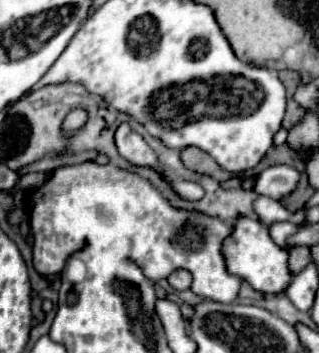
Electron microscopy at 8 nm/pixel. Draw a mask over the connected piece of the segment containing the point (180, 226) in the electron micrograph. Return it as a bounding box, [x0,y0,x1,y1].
[25,161,241,303]

